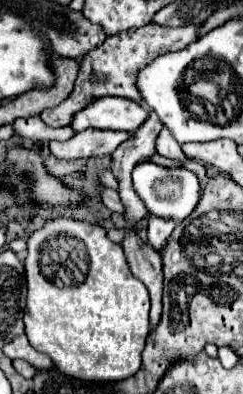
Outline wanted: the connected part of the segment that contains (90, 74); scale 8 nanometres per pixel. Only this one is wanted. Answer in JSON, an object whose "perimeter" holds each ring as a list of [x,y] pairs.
{"perimeter":[[[149,23],[143,27],[131,27],[129,31],[107,37],[101,47],[93,49],[89,55],[83,57],[79,79],[75,81],[75,91],[59,107],[55,107],[51,111],[43,111],[41,119],[49,127],[65,127],[73,121],[73,115],[77,111],[81,111],[83,107],[87,107],[89,103],[93,103],[95,99],[105,97],[105,95],[119,95],[121,93],[121,97],[141,101],[139,91],[135,91],[135,75],[143,67],[147,67],[147,63],[151,63],[151,59],[155,59],[157,55],[185,49],[189,43],[193,43],[197,39],[197,29],[199,27],[195,27],[195,25],[169,29],[169,27]]]}

